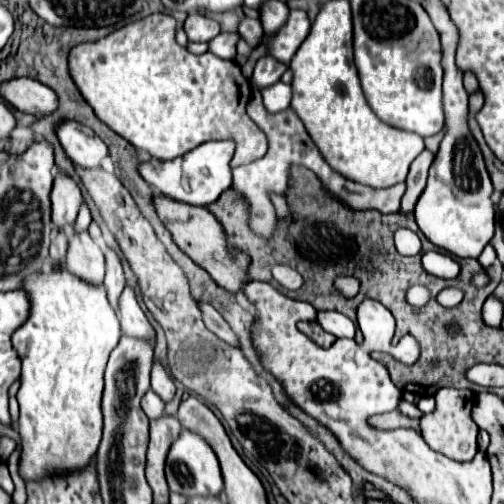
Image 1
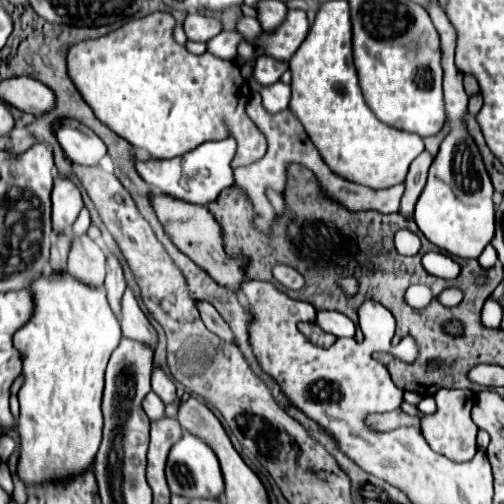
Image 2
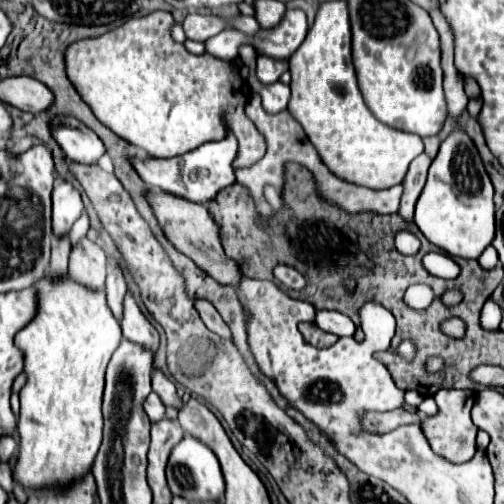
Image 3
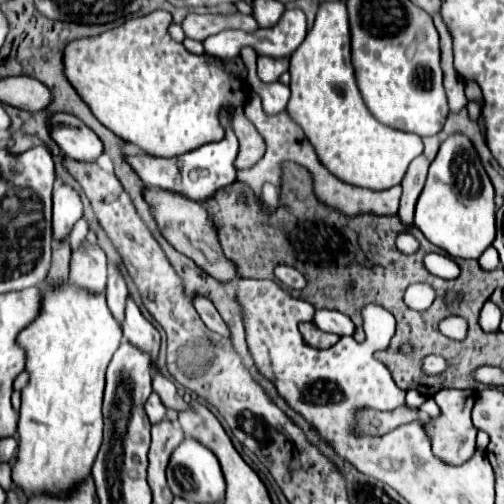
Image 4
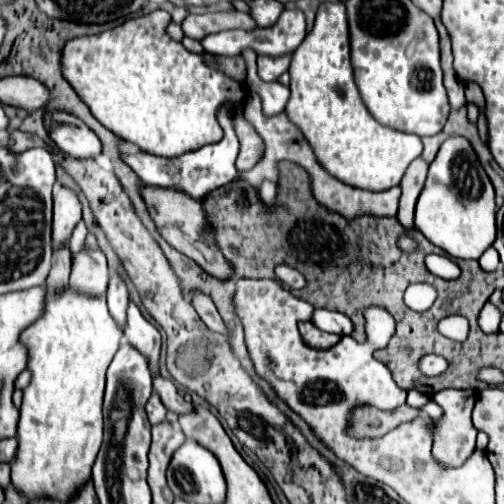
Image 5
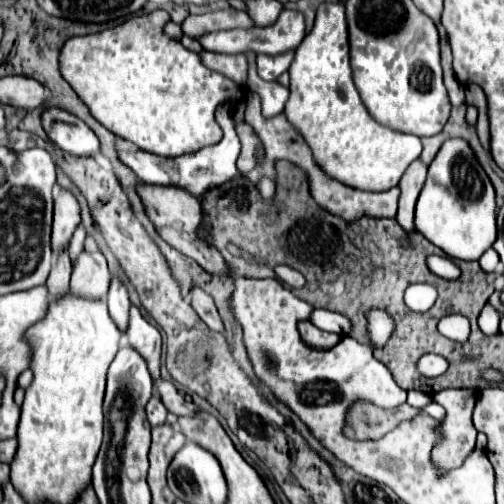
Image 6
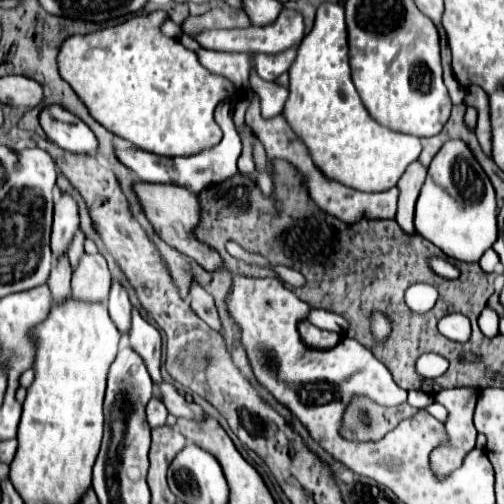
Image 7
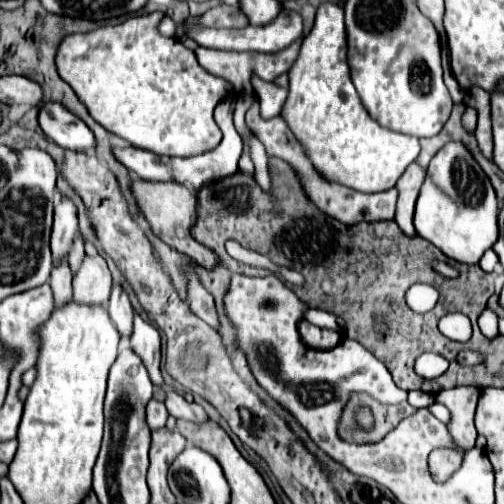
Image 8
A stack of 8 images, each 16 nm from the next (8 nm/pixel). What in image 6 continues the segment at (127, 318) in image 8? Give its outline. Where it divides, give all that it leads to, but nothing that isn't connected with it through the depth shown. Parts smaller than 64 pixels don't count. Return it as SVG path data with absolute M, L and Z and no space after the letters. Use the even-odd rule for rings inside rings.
M112 276L110 290L108 290L108 310L112 320L120 326L122 332L124 332L124 324L128 324L128 304L130 300L128 300L126 286L118 276Z

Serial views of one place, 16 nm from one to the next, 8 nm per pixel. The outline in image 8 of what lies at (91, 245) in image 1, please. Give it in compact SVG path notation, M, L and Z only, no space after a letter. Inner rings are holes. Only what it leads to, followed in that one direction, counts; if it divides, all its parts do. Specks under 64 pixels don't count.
M84 256L78 272L72 278L74 298L86 304L106 304L112 288L112 276L106 260L96 256Z

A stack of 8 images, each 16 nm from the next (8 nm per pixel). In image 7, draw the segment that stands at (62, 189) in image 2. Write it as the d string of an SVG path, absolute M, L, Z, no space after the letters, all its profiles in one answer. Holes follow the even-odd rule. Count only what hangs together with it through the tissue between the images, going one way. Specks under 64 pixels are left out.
M56 186L54 192L54 226L52 226L52 252L54 256L64 254L70 248L70 240L80 224L78 204L68 194Z

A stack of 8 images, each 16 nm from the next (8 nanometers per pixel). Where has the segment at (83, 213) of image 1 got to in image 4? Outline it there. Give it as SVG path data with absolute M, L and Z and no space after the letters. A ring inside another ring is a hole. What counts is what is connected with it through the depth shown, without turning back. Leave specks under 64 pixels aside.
M82 216L74 225L69 236L71 251L77 250L80 247L80 244L87 236L88 229L87 220Z

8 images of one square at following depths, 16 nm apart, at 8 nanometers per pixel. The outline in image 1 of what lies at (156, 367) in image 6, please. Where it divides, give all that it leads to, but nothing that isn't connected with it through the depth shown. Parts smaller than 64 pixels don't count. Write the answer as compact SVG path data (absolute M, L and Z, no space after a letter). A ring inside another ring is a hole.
M128 284L124 286L124 292L120 294L120 300L118 300L118 316L120 316L120 326L124 334L154 340L154 328L146 320L136 300L136 294Z

